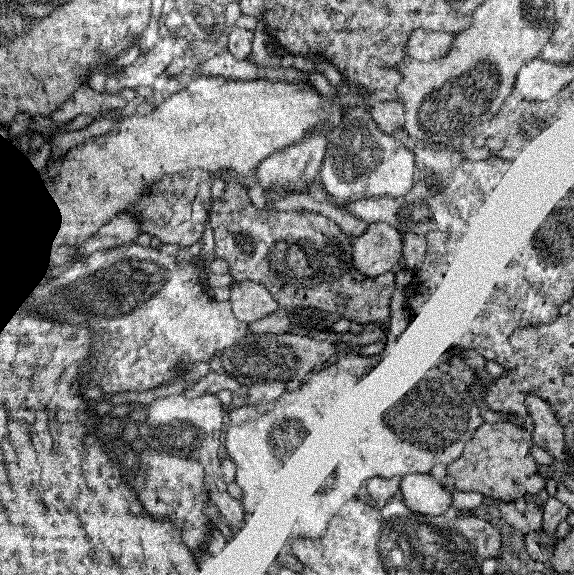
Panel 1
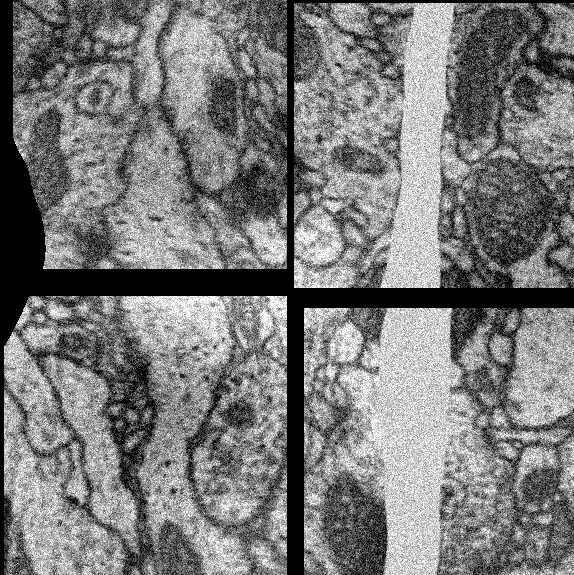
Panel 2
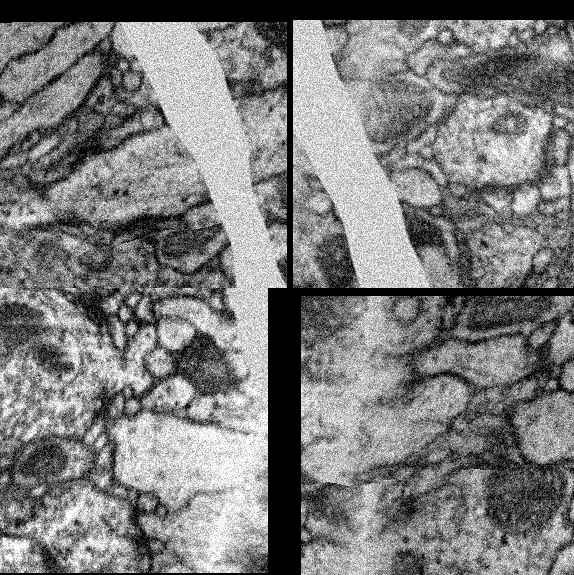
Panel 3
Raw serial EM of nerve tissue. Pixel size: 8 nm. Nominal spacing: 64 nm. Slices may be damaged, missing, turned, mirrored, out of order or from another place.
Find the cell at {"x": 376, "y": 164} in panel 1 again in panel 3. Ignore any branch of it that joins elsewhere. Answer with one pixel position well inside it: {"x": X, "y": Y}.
{"x": 279, "y": 239}

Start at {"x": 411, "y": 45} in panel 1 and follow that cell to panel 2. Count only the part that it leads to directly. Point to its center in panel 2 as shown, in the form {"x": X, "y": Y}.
{"x": 161, "y": 5}

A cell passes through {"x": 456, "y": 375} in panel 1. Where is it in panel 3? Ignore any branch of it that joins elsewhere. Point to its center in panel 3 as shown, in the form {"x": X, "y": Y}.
{"x": 545, "y": 73}

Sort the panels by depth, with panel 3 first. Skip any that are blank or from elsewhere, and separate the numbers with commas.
3, 2, 1

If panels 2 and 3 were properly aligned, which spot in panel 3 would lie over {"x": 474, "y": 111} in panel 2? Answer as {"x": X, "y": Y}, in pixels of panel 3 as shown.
{"x": 481, "y": 76}

